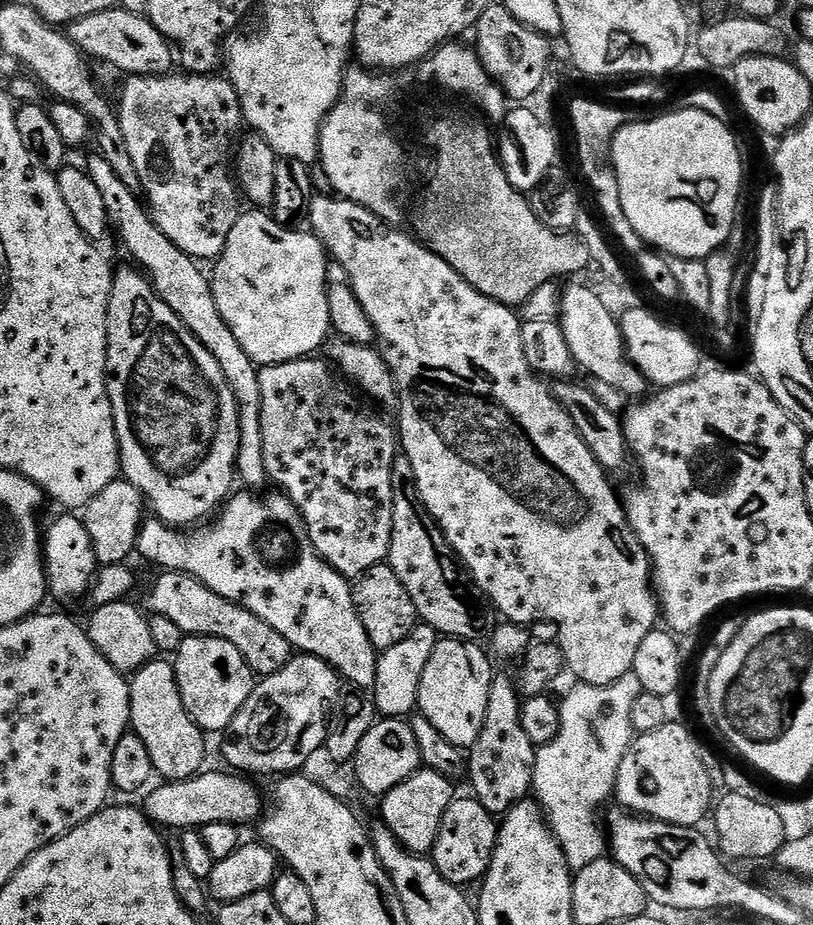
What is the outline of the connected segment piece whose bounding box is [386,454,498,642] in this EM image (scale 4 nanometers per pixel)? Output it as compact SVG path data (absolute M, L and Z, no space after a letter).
M397 455L392 463L392 537L386 562L394 574L398 574L398 582L406 586L406 594L414 598L417 617L423 623L444 638L483 641L487 632L495 630L497 613L467 571L449 555L445 544L440 527L429 519L418 503L407 456Z

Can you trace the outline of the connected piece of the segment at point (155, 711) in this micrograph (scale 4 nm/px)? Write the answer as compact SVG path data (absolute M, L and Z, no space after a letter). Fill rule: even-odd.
M157 658L144 664L131 677L130 690L131 731L142 738L142 746L150 750L150 762L155 775L165 781L189 780L200 775L204 764L204 739L206 733L194 722L182 702L176 681L176 669L168 658Z

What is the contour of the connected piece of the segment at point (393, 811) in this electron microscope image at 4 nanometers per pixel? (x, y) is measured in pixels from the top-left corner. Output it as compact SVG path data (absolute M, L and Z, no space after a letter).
M425 767L417 770L409 780L403 780L394 790L385 792L379 801L382 823L388 827L398 838L403 848L417 854L431 853L434 842L438 838L438 830L442 826L442 818L446 810L452 805L454 793L452 793L451 779L435 769Z

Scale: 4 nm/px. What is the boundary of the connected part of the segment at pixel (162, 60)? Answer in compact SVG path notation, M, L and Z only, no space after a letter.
M123 6L78 18L67 25L66 35L85 57L97 56L102 63L128 76L167 76L176 62L173 45L152 25L147 15L130 14Z

